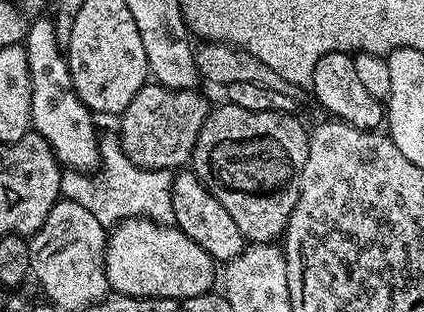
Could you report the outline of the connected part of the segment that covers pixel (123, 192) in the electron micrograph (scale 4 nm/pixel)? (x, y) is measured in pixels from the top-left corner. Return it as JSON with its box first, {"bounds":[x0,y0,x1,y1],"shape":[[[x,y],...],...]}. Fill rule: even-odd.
{"bounds":[60,132,173,228],"shape":[[[104,132],[99,136],[100,173],[90,177],[85,172],[76,169],[67,172],[60,178],[60,194],[82,205],[89,213],[94,213],[98,221],[105,227],[111,228],[121,219],[147,217],[158,223],[171,224],[172,218],[172,185],[173,172],[166,170],[148,170],[134,165],[121,148],[119,134]]]}

